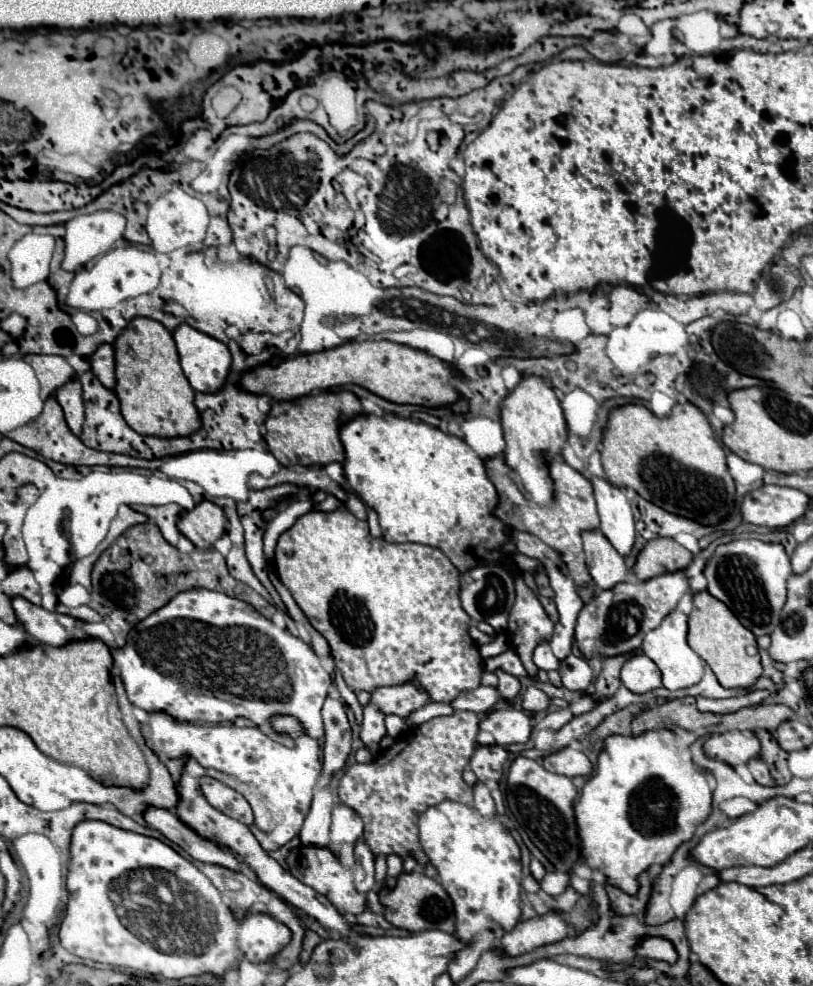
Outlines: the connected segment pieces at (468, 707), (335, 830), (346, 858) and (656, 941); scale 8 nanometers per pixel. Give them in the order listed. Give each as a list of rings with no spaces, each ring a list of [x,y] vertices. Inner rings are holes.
[[[476,687],[476,689],[468,689],[464,693],[460,693],[460,697],[456,697],[450,705],[456,711],[474,711],[474,713],[486,713],[488,709],[494,707],[494,703],[498,701],[500,693],[494,687]]]
[[[336,805],[332,811],[332,827],[330,827],[330,843],[356,843],[362,833],[360,815],[348,805]]]
[[[342,845],[338,851],[338,859],[348,867],[354,869],[354,845]]]
[[[644,937],[644,941],[640,941],[640,953],[654,961],[668,961],[668,965],[676,963],[676,949],[672,949],[672,941],[664,937]]]

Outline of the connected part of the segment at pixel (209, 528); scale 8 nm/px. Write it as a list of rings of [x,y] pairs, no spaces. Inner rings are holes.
[[[202,501],[194,509],[184,511],[178,521],[178,529],[198,549],[210,549],[212,543],[226,531],[224,527],[226,527],[226,517],[222,507],[210,501]]]

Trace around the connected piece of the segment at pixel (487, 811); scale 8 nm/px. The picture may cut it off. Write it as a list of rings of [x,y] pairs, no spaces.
[[[478,781],[472,789],[474,789],[474,805],[476,805],[476,809],[478,809],[486,819],[492,819],[492,817],[496,815],[496,809],[494,809],[494,801],[492,801],[492,797],[490,797],[488,787],[486,787],[482,781]]]

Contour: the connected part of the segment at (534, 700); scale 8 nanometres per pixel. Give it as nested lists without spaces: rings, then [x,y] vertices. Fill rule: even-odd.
[[[528,687],[526,693],[522,695],[522,707],[528,713],[540,713],[546,711],[550,705],[550,699],[546,697],[546,693],[542,693],[538,687]]]

